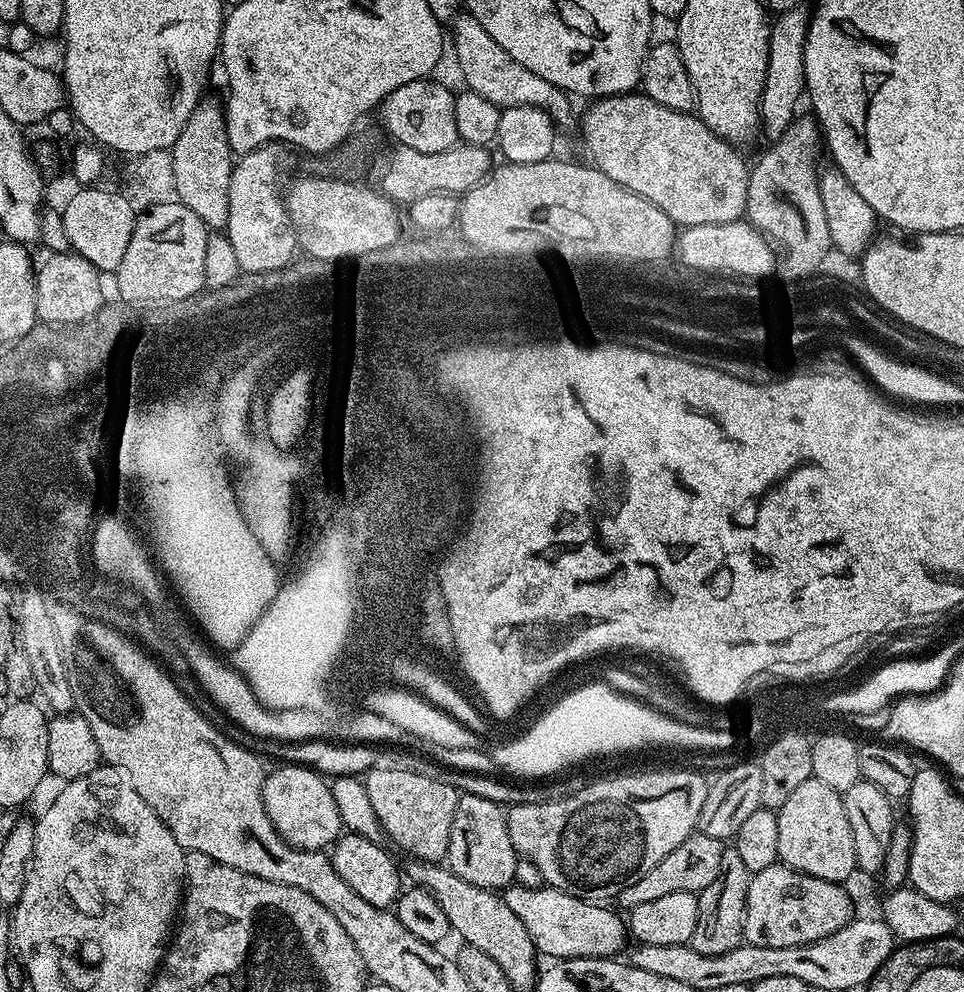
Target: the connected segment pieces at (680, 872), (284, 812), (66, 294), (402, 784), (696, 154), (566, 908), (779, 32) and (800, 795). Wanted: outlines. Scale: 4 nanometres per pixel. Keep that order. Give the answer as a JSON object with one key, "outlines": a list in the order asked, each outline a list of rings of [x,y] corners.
{"outlines":[[[[697,830],[686,838],[686,842],[681,842],[658,866],[653,866],[647,874],[642,874],[638,882],[626,886],[618,897],[619,907],[624,910],[630,910],[634,906],[642,906],[642,902],[651,902],[662,898],[666,894],[678,894],[679,892],[699,893],[718,878],[718,870],[722,866],[722,854],[725,845],[721,841],[708,837],[706,833]]],[[[281,763],[276,767],[280,768],[273,772],[271,769],[265,775],[264,789],[260,795],[276,833],[286,843],[308,852],[318,852],[335,845],[341,835],[342,825],[329,781],[312,767],[302,764]]],[[[63,250],[39,261],[35,269],[36,289],[34,306],[37,321],[42,323],[78,323],[81,318],[91,314],[106,303],[104,288],[100,285],[102,274],[86,258],[76,252]]],[[[367,773],[363,781],[384,836],[392,839],[405,852],[405,857],[429,862],[440,862],[447,857],[450,826],[461,798],[457,788],[438,779],[409,776],[407,773]]],[[[636,90],[621,96],[601,96],[589,104],[592,105],[584,116],[584,140],[592,155],[591,163],[607,178],[648,199],[684,228],[734,222],[745,215],[749,165],[744,165],[743,158],[736,153],[739,151],[714,135],[699,115],[658,106],[658,102]]],[[[509,886],[503,889],[502,895],[506,906],[510,906],[510,910],[518,914],[522,926],[526,926],[526,931],[541,957],[552,956],[553,961],[573,960],[576,956],[612,958],[625,951],[625,917],[619,911],[611,912],[603,903],[579,900],[576,896],[547,886],[543,888]]],[[[801,6],[781,12],[771,21],[768,29],[768,65],[760,95],[760,127],[769,141],[778,139],[798,115],[796,103],[805,95],[804,43],[808,33],[810,12]]],[[[815,778],[802,782],[786,802],[776,812],[778,818],[778,860],[788,868],[798,870],[802,874],[810,874],[814,878],[822,878],[835,884],[847,881],[851,872],[857,871],[856,851],[854,850],[854,834],[850,834],[850,818],[846,818],[846,806],[843,795],[830,786],[818,782]]]]}

